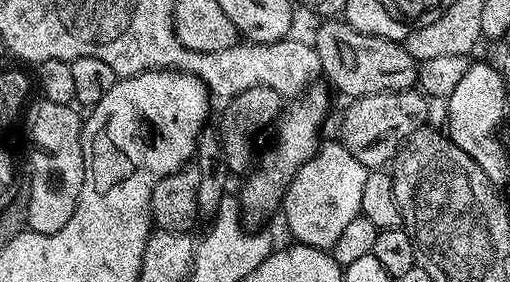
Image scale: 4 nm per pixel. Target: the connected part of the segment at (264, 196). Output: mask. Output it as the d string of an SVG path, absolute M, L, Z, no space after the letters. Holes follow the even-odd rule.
M312 83L298 98L292 99L284 111L279 113L278 120L273 125L275 145L267 153L258 157L251 171L246 173L243 189L237 192L237 199L242 211L247 212L255 220L263 220L270 212L278 213L283 203L283 196L291 179L319 151L320 141L315 141L319 132L319 123L327 116L327 92L319 85ZM292 103L292 104L291 104Z

